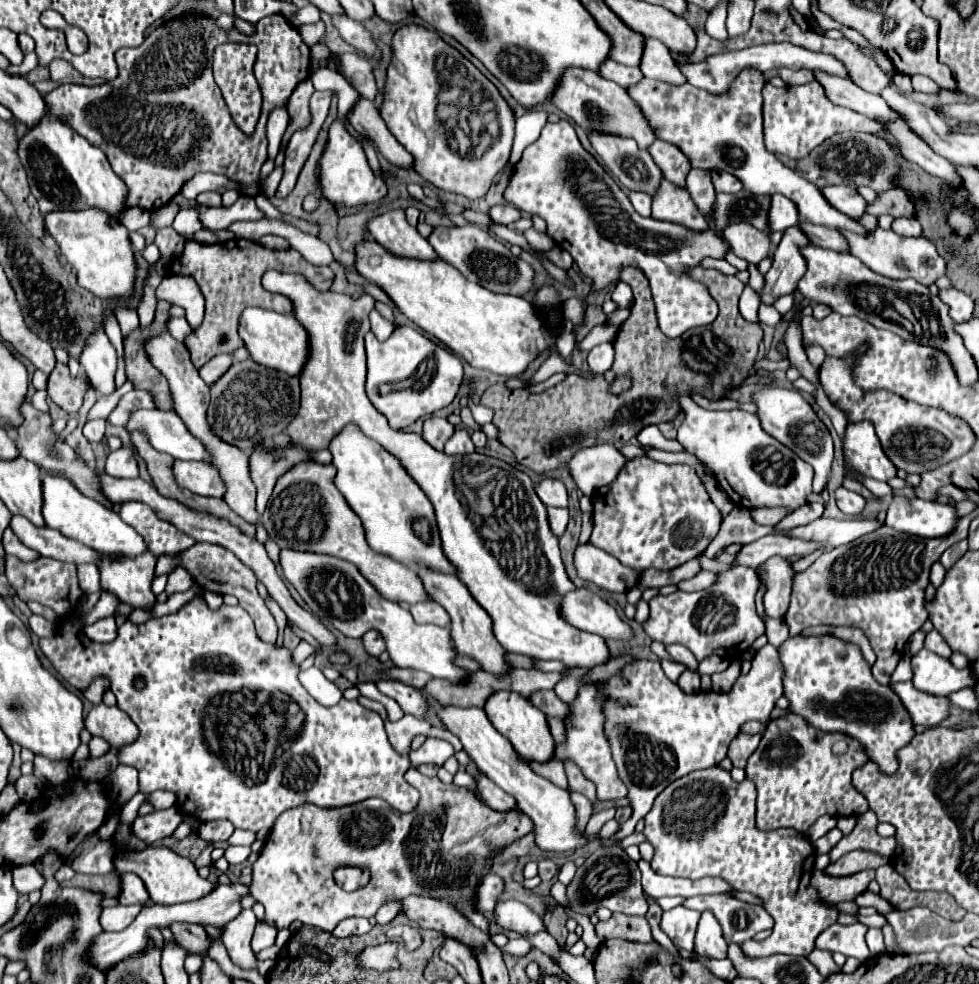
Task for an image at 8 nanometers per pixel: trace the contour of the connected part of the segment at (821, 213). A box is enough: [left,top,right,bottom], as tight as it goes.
[628,69,866,233]

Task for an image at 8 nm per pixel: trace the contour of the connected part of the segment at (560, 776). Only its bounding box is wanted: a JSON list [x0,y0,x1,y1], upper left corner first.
[530,761,568,789]

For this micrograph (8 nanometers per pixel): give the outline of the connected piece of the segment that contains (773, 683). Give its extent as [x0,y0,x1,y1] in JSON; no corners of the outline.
[604,643,784,841]

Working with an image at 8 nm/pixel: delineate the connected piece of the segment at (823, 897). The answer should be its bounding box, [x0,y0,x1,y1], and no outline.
[812,871,874,905]

